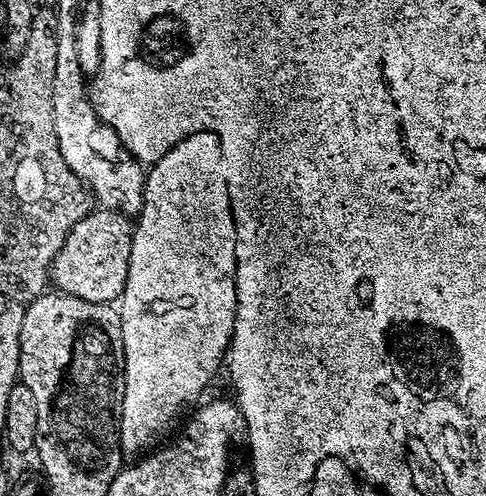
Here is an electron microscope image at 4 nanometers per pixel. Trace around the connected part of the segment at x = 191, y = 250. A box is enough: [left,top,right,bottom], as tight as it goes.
[118,132,237,454]

